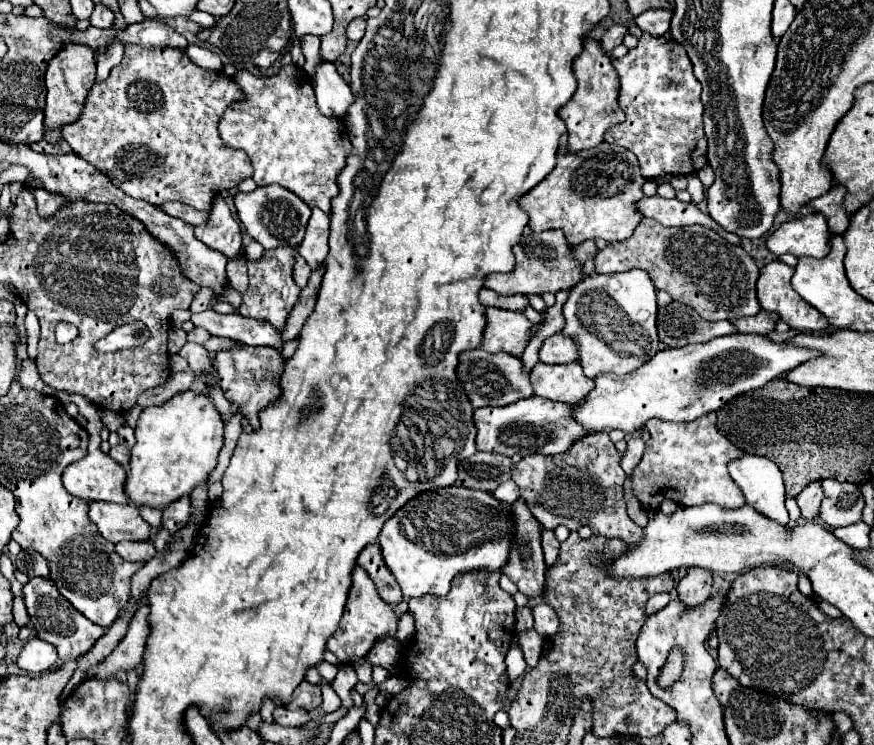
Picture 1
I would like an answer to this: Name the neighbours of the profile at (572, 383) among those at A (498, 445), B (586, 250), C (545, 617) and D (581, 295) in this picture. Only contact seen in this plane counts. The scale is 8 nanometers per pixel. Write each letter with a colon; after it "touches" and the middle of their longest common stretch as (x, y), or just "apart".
A: touches (555, 400)
B: apart
C: apart
D: touches (583, 371)

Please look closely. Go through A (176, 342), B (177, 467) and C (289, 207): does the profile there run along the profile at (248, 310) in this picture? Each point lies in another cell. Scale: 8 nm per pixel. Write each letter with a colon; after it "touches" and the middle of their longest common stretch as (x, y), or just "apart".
A: apart
B: apart
C: touches (281, 246)

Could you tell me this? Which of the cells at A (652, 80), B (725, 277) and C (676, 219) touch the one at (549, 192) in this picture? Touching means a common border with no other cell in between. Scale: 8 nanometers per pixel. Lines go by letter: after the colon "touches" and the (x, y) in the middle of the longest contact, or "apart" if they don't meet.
A: touches (632, 152)
B: touches (631, 234)
C: touches (637, 206)

